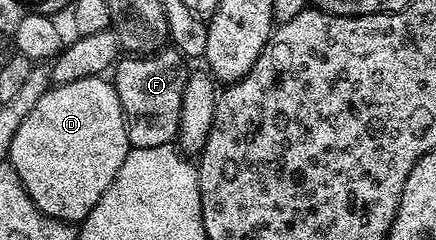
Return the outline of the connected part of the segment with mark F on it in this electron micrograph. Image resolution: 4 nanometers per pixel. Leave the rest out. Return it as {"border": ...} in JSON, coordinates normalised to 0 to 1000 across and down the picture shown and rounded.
{"border":[[[397,200],[358,208],[351,225],[273,238],[257,292],[257,338],[266,400],[275,400],[275,450],[284,467],[294,583],[305,621],[388,608],[406,579],[413,433],[422,417],[422,350],[431,321],[431,288],[427,292],[424,271],[429,275],[429,263],[417,229]]]}

